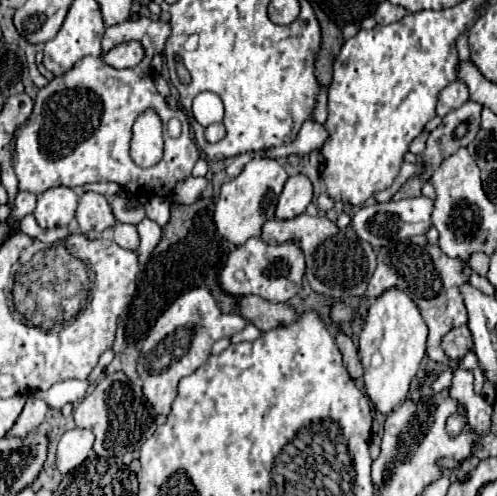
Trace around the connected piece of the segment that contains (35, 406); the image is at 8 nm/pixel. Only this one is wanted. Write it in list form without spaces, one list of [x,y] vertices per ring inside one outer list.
[[[28,398],[26,406],[22,410],[22,414],[18,416],[18,420],[14,422],[14,426],[10,428],[10,436],[22,438],[34,430],[38,430],[42,426],[42,422],[46,420],[48,414],[48,406],[44,400],[36,400],[36,398]]]

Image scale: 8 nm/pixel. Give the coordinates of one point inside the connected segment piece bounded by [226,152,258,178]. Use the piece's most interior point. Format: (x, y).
(237, 164)

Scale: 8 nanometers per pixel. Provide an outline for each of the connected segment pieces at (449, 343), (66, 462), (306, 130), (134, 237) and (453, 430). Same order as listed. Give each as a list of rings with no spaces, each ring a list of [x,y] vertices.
[[[466,324],[458,326],[458,328],[452,328],[446,336],[442,336],[442,342],[440,342],[444,354],[448,358],[454,358],[454,360],[462,360],[464,354],[470,350],[472,346],[472,334],[468,330]]]
[[[72,428],[72,430],[64,432],[60,442],[58,442],[58,450],[56,450],[58,470],[62,474],[68,474],[76,466],[80,466],[88,458],[92,444],[94,444],[94,434],[90,430]]]
[[[306,120],[296,136],[296,142],[284,144],[280,148],[274,148],[270,152],[266,152],[266,156],[270,158],[286,158],[290,154],[308,154],[314,148],[322,146],[322,140],[326,140],[326,128],[322,124],[318,124],[316,120]]]
[[[116,224],[114,228],[114,240],[120,246],[136,250],[140,243],[140,236],[134,224]]]
[[[458,410],[458,412],[454,412],[452,416],[448,416],[448,420],[446,420],[446,430],[448,430],[448,434],[454,438],[454,436],[458,436],[458,434],[464,430],[466,424],[468,424],[466,412],[464,412],[464,410]]]

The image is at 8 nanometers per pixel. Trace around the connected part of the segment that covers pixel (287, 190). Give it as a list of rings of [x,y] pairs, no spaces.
[[[304,174],[290,176],[276,204],[276,218],[288,220],[306,210],[312,200],[312,182]]]

